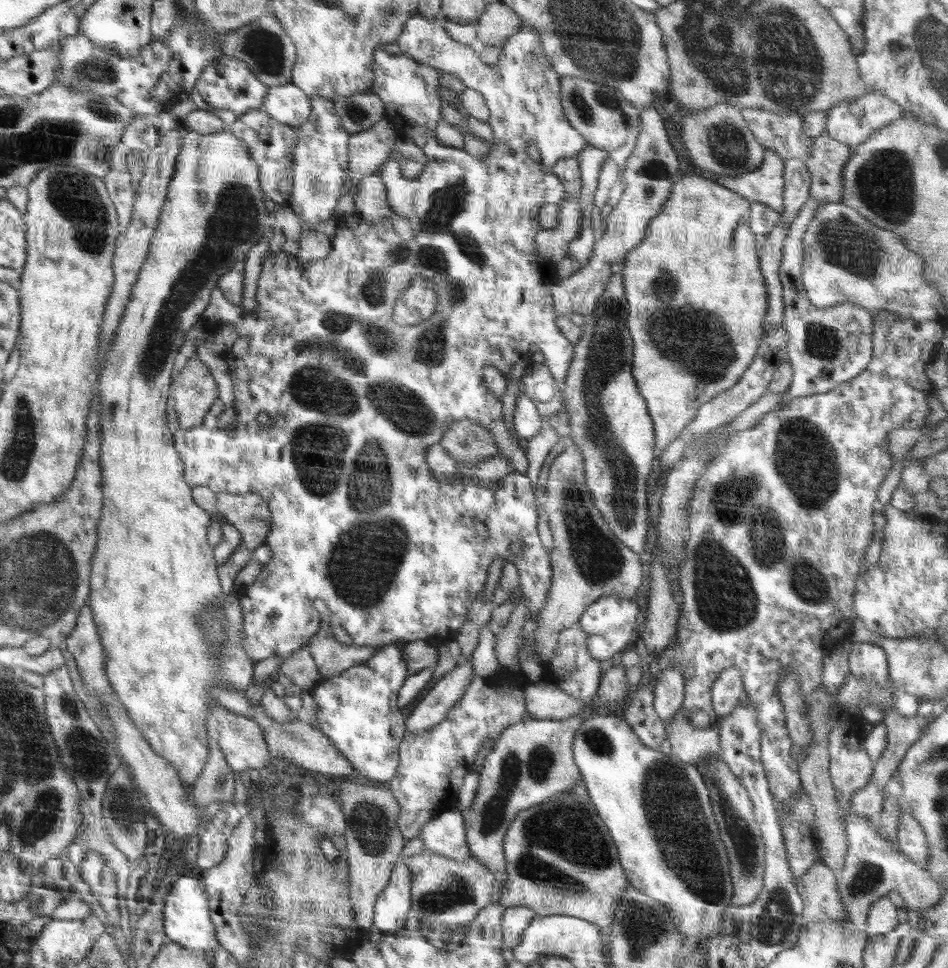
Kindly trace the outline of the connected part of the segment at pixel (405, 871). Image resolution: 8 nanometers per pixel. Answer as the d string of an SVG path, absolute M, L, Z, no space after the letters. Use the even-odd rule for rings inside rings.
M400 859L393 866L390 880L376 901L373 926L382 932L404 929L411 908L411 872Z

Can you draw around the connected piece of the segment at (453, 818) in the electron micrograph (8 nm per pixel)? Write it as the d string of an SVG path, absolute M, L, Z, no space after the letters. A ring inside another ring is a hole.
M456 809L432 817L421 828L419 837L424 851L441 854L456 862L464 862L470 855L463 815Z

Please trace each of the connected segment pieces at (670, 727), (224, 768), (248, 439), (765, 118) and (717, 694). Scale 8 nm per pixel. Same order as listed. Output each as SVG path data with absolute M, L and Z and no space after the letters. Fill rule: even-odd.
M677 711L670 720L664 720L665 739L670 742L672 756L696 768L700 761L721 759L716 724L710 728L694 728L683 712Z
M208 737L207 742L209 757L192 790L196 808L206 808L213 802L231 803L233 800L234 771L228 766L217 741Z
M413 15L412 18L410 18L406 22L406 28L399 34L398 38L398 45L399 49L402 52L402 57L396 54L390 54L384 50L384 44L381 44L380 46L375 48L375 53L373 56L373 71L374 71L374 79L372 79L372 87L370 89L370 92L376 94L378 98L384 103L385 108L385 118L388 119L395 128L395 131L397 132L397 136L399 138L411 138L412 142L416 144L416 146L419 146L426 155L427 163L425 164L425 167L423 168L423 171L417 176L414 177L412 180L410 178L405 178L400 170L400 164L396 160L389 160L384 162L378 169L380 172L380 178L382 179L382 183L384 183L384 187L386 190L386 202L387 205L392 211L393 215L400 215L404 218L408 219L408 222L410 222L410 226L412 226L412 230L414 230L414 238L410 240L405 240L400 238L396 234L396 231L394 231L394 228L392 227L392 220L391 217L383 217L382 222L378 224L372 224L370 222L366 222L362 219L356 219L354 222L352 222L349 226L349 228L342 228L342 230L337 230L335 238L331 240L331 249L329 252L329 255L326 256L326 258L318 259L318 260L311 260L310 263L301 263L300 259L294 258L293 255L287 254L285 252L269 252L265 258L264 262L262 263L262 270L259 276L259 279L257 280L257 296L255 296L256 302L258 303L257 308L255 310L251 310L251 312L243 312L243 308L240 307L240 305L232 304L226 297L221 290L219 290L219 287L216 286L215 290L213 290L213 294L210 297L210 302L208 303L208 306L204 309L202 320L205 322L205 327L207 327L207 330L210 331L212 334L216 331L217 328L220 328L224 326L226 323L230 323L237 326L239 337L234 341L234 344L228 348L228 351L226 351L224 354L222 354L222 357L224 360L226 360L226 364L228 365L228 374L230 375L231 381L233 382L233 390L234 390L234 410L237 416L237 422L232 429L208 429L204 425L200 425L198 427L191 427L188 431L184 430L178 430L176 433L173 434L173 440L174 440L174 448L176 452L178 452L178 456L180 460L182 460L182 463L184 464L184 474L183 479L186 481L186 484L188 484L188 487L194 488L196 486L206 486L207 488L210 488L214 493L227 493L227 494L258 494L266 502L266 505L268 505L268 508L271 510L271 527L268 531L265 543L270 547L271 550L271 556L270 561L266 563L262 569L262 572L258 574L256 577L256 580L252 585L241 585L238 586L238 598L241 602L241 609L243 610L243 631L245 634L245 639L242 641L239 641L239 644L242 646L242 648L245 650L245 653L252 657L255 661L261 661L265 658L270 658L270 656L279 656L280 658L286 658L287 656L290 656L295 650L298 650L311 638L311 636L314 636L316 634L316 631L319 629L319 623L320 615L318 611L315 610L315 608L312 606L312 602L314 602L315 598L320 598L320 600L324 600L324 602L327 604L328 608L332 611L333 617L335 618L335 621L339 623L342 627L344 627L348 634L350 635L350 638L353 640L354 645L358 646L373 646L377 647L378 650L376 651L376 654L370 658L370 660L366 660L366 662L363 662L362 664L358 664L355 667L349 668L348 670L345 670L344 672L341 672L340 674L337 674L336 676L327 678L321 681L319 685L317 685L315 688L311 690L312 698L314 698L314 704L316 704L316 718L318 723L318 728L332 741L332 744L351 762L351 765L355 768L353 775L355 774L362 774L366 776L366 778L369 778L372 780L372 782L375 782L376 785L388 785L391 778L394 778L394 775L396 774L396 769L399 763L399 744L400 741L404 738L404 735L406 734L407 730L405 729L405 722L404 722L404 716L402 715L402 711L397 706L397 696L399 688L404 684L404 681L406 678L408 678L408 671L405 665L405 658L403 658L403 652L402 647L405 648L405 646L410 641L415 640L423 640L428 645L431 645L435 648L440 648L440 646L444 646L444 644L450 644L452 640L458 644L456 637L457 637L457 629L462 626L464 623L466 623L468 620L471 619L471 611L473 611L473 607L475 607L475 603L477 602L477 596L479 593L483 590L483 587L485 585L487 576L489 574L488 569L489 566L493 563L494 559L496 559L496 556L504 556L504 559L508 559L512 561L512 564L518 568L518 574L519 574L519 588L523 592L522 596L527 600L527 607L529 610L526 612L526 615L528 616L528 620L530 619L537 619L537 614L539 613L539 610L544 606L544 603L547 599L547 594L549 593L549 586L552 584L551 577L552 577L552 562L551 562L551 555L550 552L547 552L547 550L543 547L542 541L539 539L539 534L537 531L537 508L535 505L535 496L534 492L532 491L532 483L530 483L530 479L525 475L528 469L528 462L527 462L527 456L525 456L524 452L522 451L522 448L519 444L519 437L515 434L515 430L508 430L506 428L506 424L504 424L505 420L503 418L503 408L502 408L502 401L492 393L490 393L490 390L486 387L486 383L484 382L484 377L482 376L482 368L484 366L494 366L494 368L498 368L498 370L501 371L501 374L504 375L508 380L514 380L514 379L522 379L523 376L527 373L527 370L529 366L533 363L531 360L531 353L529 346L530 344L537 344L538 348L543 352L545 356L545 360L547 363L547 366L550 369L550 372L552 373L552 376L559 382L562 383L567 375L568 367L570 366L570 363L572 362L573 356L574 356L574 345L560 332L560 329L558 328L558 325L555 323L555 320L557 319L557 316L554 312L553 307L553 296L551 293L551 287L552 285L560 278L558 273L556 273L556 266L553 261L550 261L547 258L544 258L535 247L535 239L534 237L537 235L537 232L539 231L538 228L538 213L539 208L546 203L563 203L566 201L566 198L568 196L565 196L565 188L564 185L561 183L561 180L552 172L552 169L554 168L554 165L558 162L558 160L562 160L563 158L570 158L572 156L575 156L577 153L579 153L581 150L584 150L589 144L589 142L569 123L569 120L567 119L567 116L565 115L562 103L561 103L561 97L560 97L560 78L561 76L555 71L555 68L552 68L552 65L550 64L550 61L548 60L548 57L543 53L542 47L541 47L541 40L538 36L538 33L532 28L532 25L528 25L528 23L520 22L520 29L519 31L514 35L511 36L505 44L502 46L501 49L501 55L499 56L499 59L496 61L496 64L486 64L484 62L480 61L479 54L473 50L470 45L464 44L462 42L456 42L440 25L438 19L436 20L430 20L428 18L425 18L424 16ZM442 73L448 73L450 75L453 75L454 77L458 78L460 81L463 82L465 87L469 87L470 89L475 89L476 91L480 92L482 95L484 95L487 106L490 110L490 116L487 122L491 126L494 138L496 140L496 143L494 143L491 146L491 151L488 153L487 157L484 157L483 159L477 159L474 157L471 157L468 155L463 149L454 148L454 147L445 147L444 145L441 145L436 140L435 135L435 128L437 127L438 121L441 119L441 106L443 104L452 105L454 108L460 107L461 101L460 96L461 94L454 93L454 91L450 91L450 89L446 89L446 87L442 87L439 85L439 78L442 75ZM530 146L534 146L538 152L540 152L540 160L534 160L534 158L531 158L528 155L528 148ZM420 278L427 279L432 288L433 291L436 293L437 296L437 305L435 308L435 312L428 320L423 320L422 322L418 322L414 325L406 325L406 326L400 326L399 323L393 318L393 308L395 307L395 304L397 303L397 300L402 294L402 291L405 288L408 288L415 280L418 280ZM260 414L266 414L268 415L272 420L272 425L266 425L266 427L262 427L262 424L260 422L260 419L258 419L258 416ZM462 419L470 419L472 422L480 422L480 425L482 427L488 429L490 433L492 433L492 437L494 437L494 441L496 441L496 445L498 445L498 454L500 455L506 455L508 457L508 461L510 461L510 465L512 465L512 469L516 472L510 472L510 474L506 475L504 478L499 479L498 486L496 487L495 483L493 483L492 488L484 488L480 487L480 484L478 486L479 480L475 477L466 477L464 476L464 473L456 473L454 474L454 480L452 483L448 482L439 482L439 480L436 478L436 476L432 475L432 472L430 471L430 468L428 467L428 464L426 463L426 456L427 452L430 447L432 447L434 444L440 443L440 440L442 440L444 434L446 434L446 430L452 426L456 421L462 420ZM474 518L478 518L478 520L482 521L482 524L488 528L488 537L483 537L482 535L478 534L478 531L476 530L476 527L474 525ZM513 540L522 541L523 542L523 551L521 554L515 554L515 552L509 551L510 543Z
M740 108L743 114L743 119L756 137L756 140L766 150L773 150L776 156L779 156L784 162L798 158L806 161L809 154L813 151L813 139L805 135L805 128L803 125L803 115L789 114L779 115L775 112L764 110L763 108Z
M738 667L725 668L713 682L711 702L716 718L730 714L745 694L743 678Z

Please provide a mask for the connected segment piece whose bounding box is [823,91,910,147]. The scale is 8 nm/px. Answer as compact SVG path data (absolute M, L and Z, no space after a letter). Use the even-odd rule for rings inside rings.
M870 91L855 99L846 99L832 108L825 111L825 127L824 134L831 136L834 140L854 147L855 145L862 144L872 131L879 129L881 126L886 126L900 118L904 113L910 113L903 110L903 108L890 100L880 92Z

